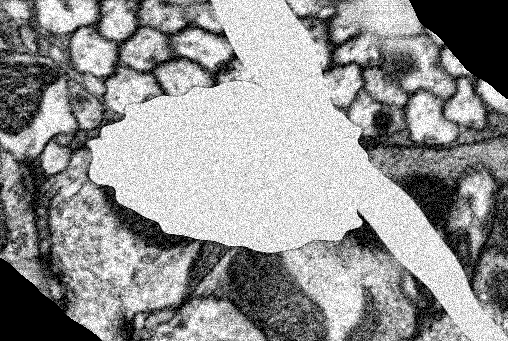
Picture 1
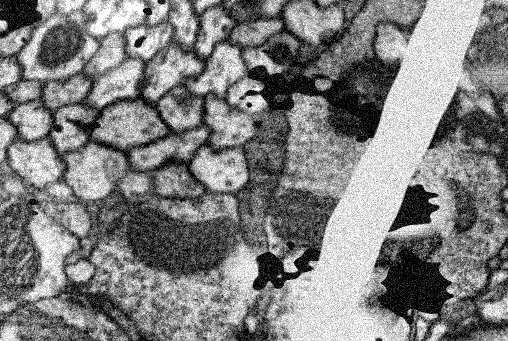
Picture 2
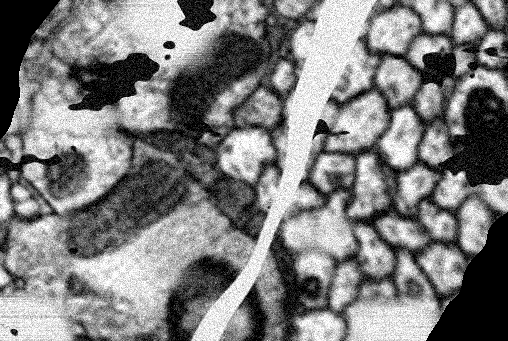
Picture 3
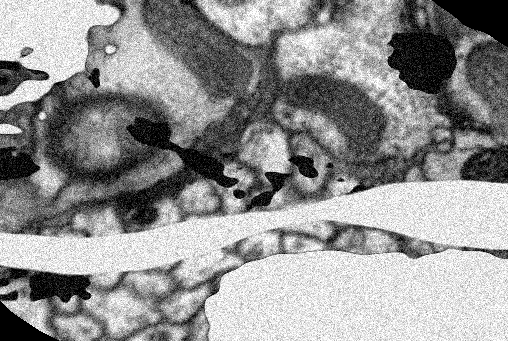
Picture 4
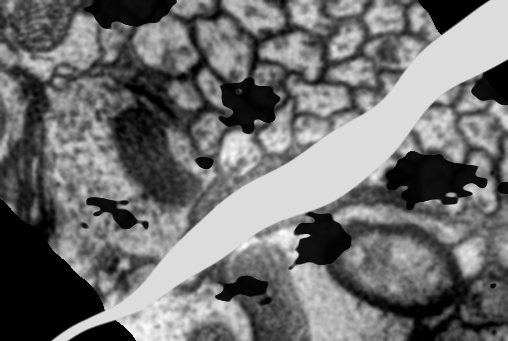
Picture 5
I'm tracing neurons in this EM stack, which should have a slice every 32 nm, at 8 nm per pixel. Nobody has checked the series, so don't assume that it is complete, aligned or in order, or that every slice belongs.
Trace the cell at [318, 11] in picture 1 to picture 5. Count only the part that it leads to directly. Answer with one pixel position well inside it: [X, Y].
[303, 11]

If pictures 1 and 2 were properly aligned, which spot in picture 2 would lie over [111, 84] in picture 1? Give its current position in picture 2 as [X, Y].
[70, 179]

